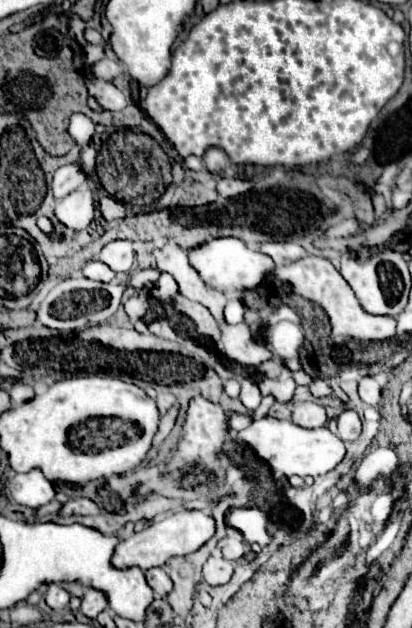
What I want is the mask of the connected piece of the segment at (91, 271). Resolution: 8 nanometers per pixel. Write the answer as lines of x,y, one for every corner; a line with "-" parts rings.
97,259
89,261
83,267
83,275
89,279
95,279
95,281
103,281
103,283
109,283
115,277
115,273
103,261
97,261

